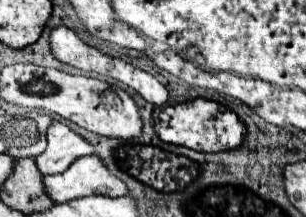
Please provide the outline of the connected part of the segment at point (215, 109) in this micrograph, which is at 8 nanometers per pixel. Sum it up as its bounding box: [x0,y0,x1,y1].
[154,99,248,153]

